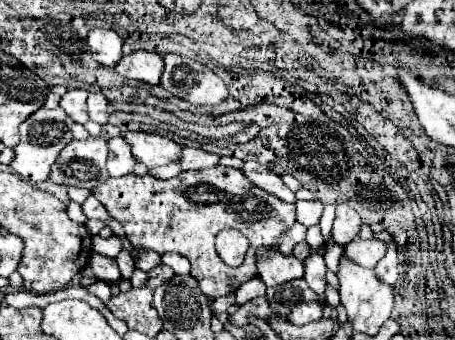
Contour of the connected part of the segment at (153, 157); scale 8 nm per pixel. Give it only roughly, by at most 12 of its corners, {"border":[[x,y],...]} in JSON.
{"border":[[125,131],[145,167],[179,159],[181,147],[155,133]]}

